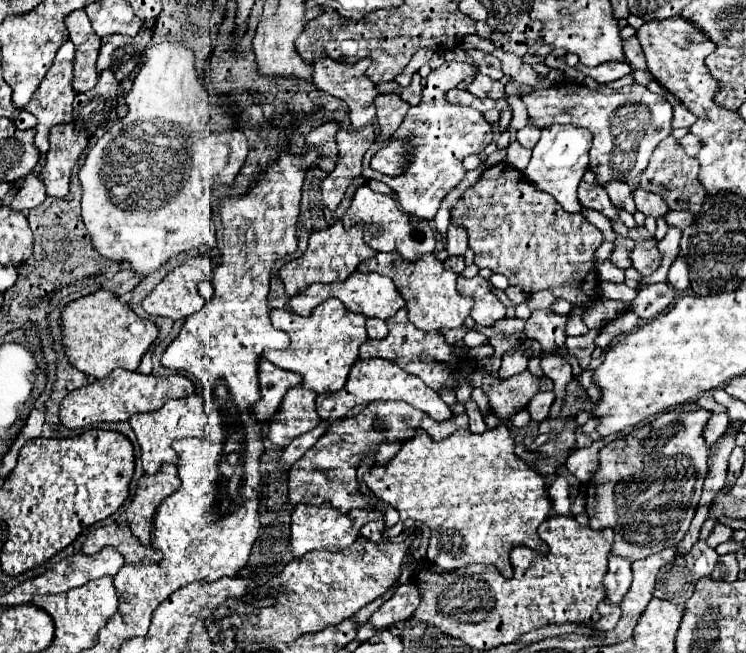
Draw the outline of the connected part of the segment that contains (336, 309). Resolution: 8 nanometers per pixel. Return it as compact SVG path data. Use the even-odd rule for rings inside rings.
M328 299L310 317L302 317L286 309L282 311L272 309L270 317L272 317L272 325L276 329L286 331L292 343L284 351L270 351L270 349L264 351L264 359L268 359L270 363L282 369L300 373L304 377L304 387L310 387L316 393L338 391L346 383L348 371L358 359L358 347L368 339L364 329L366 323L364 315L346 311L340 299Z

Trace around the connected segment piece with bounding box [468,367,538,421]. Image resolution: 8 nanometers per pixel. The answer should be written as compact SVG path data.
M468 369L468 377L474 387L480 387L492 405L492 413L500 421L508 421L512 415L522 411L528 401L538 393L538 379L530 373L518 373L506 381L498 381L490 373Z

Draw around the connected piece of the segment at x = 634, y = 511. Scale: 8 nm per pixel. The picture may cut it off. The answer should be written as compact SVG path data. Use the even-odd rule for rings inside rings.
M686 403L682 407L674 407L668 413L660 413L644 427L634 429L628 437L624 437L624 443L622 439L616 439L600 451L600 467L592 475L592 481L586 489L586 513L590 519L588 525L592 529L614 529L616 537L610 551L612 555L624 557L634 563L636 559L660 553L662 549L674 547L682 541L698 507L706 477L708 447L702 439L702 431L710 415L710 411L704 411L696 403Z

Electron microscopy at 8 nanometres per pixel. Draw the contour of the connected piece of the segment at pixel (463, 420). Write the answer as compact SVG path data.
M386 401L386 403L370 403L364 411L345 420L332 422L328 433L324 433L316 444L298 459L288 471L288 499L292 505L322 505L330 502L341 513L352 509L379 509L374 499L360 492L357 471L360 461L368 453L376 453L380 441L406 441L418 429L424 429L432 435L432 439L446 439L458 429L468 429L468 415L454 415L450 421L434 421L424 411L404 403L404 401Z

